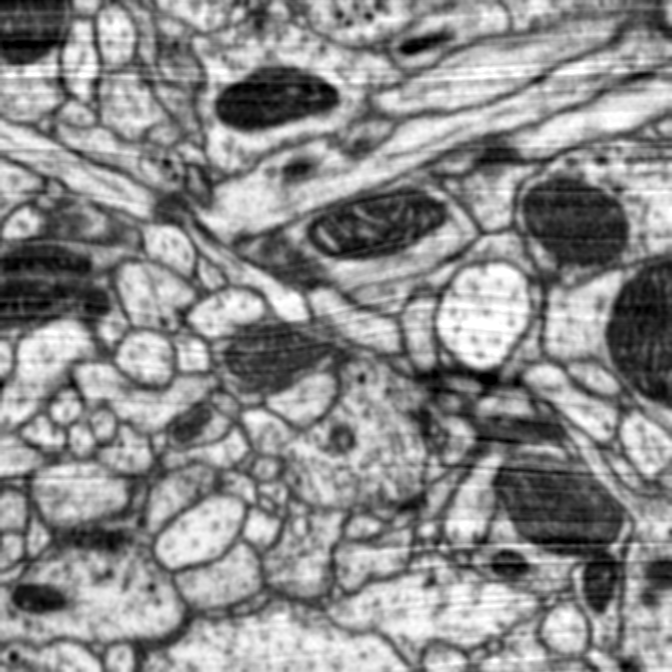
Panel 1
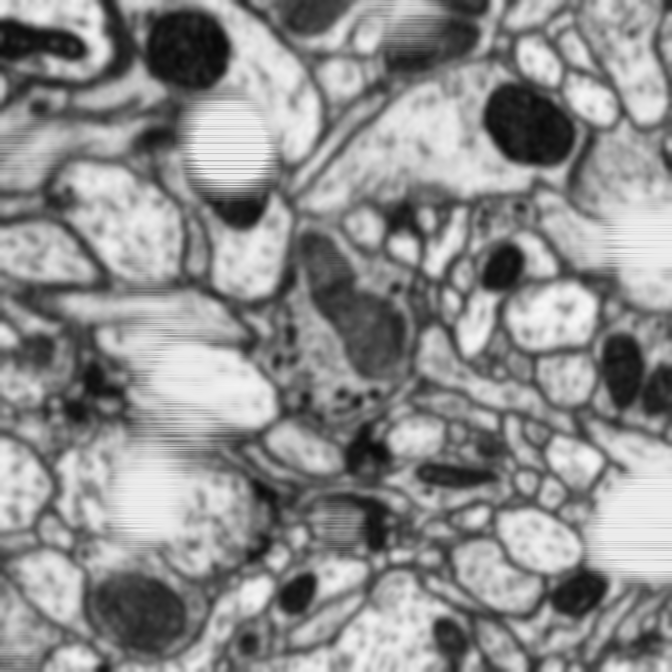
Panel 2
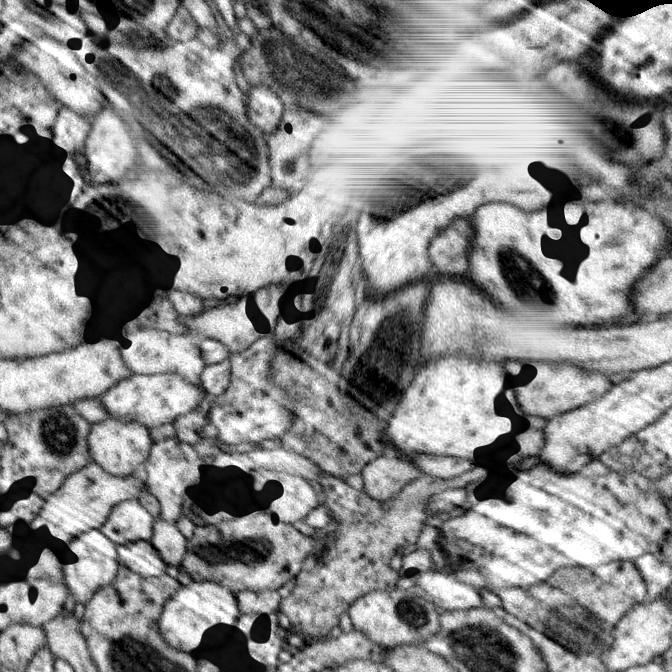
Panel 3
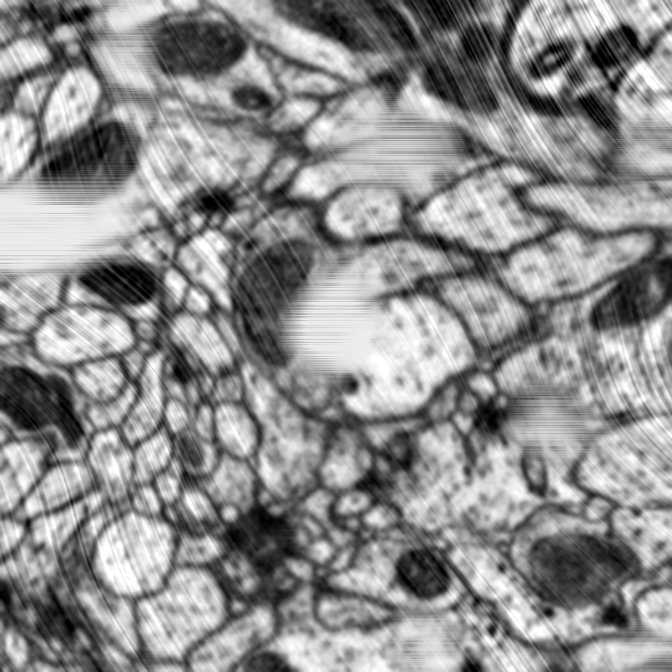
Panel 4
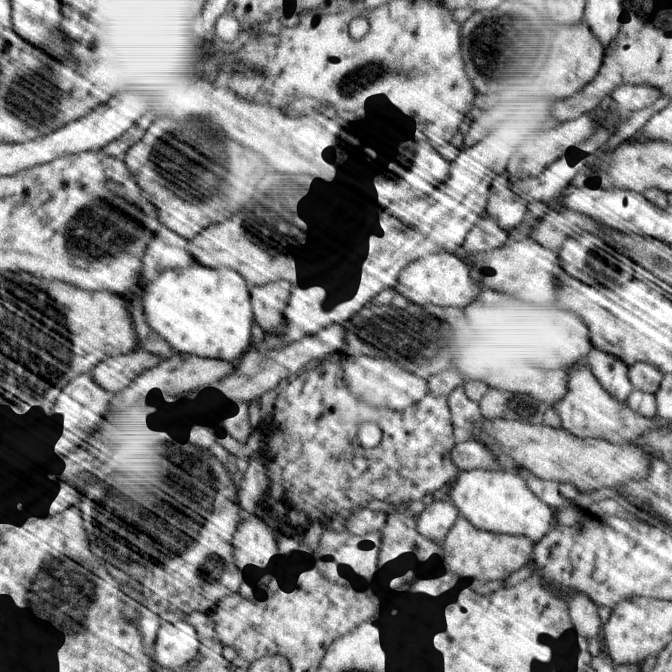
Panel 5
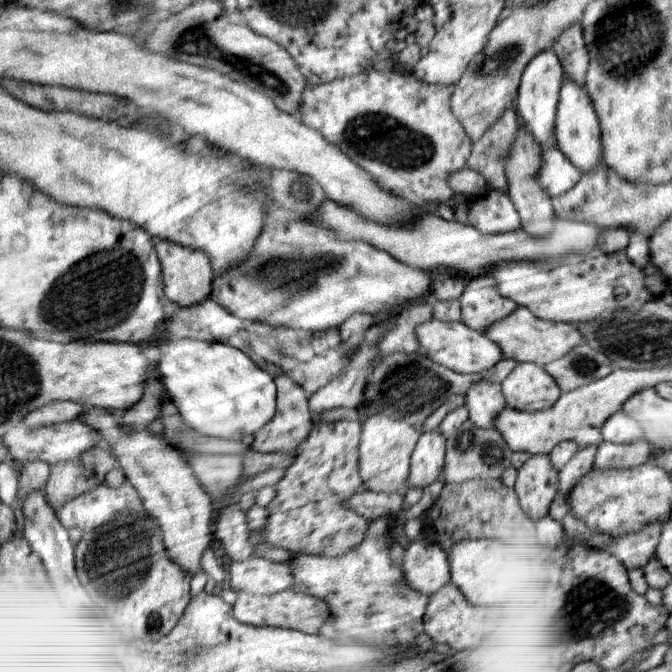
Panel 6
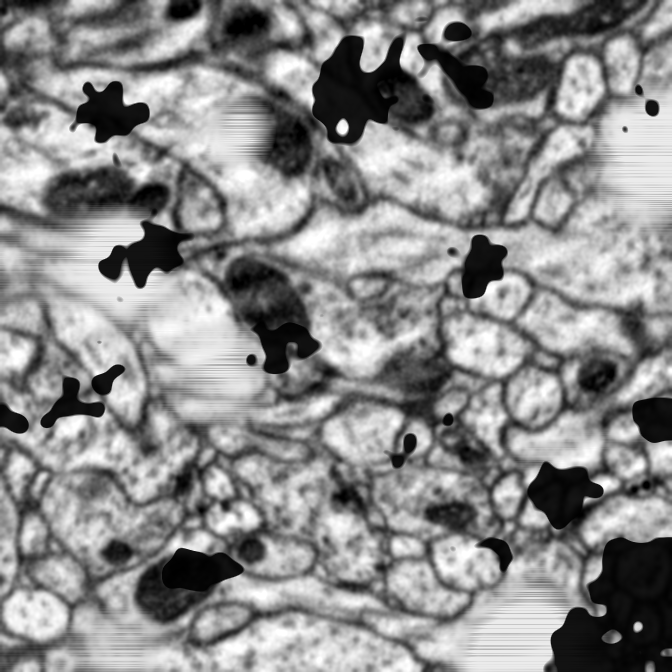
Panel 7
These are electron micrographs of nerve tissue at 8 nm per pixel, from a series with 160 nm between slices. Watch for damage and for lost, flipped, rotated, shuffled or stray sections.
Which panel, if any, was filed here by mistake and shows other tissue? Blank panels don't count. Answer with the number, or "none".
none

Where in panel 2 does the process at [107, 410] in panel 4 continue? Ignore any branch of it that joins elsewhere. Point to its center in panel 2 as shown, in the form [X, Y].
[436, 360]

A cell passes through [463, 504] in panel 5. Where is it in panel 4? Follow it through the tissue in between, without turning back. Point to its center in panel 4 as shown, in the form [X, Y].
[133, 555]

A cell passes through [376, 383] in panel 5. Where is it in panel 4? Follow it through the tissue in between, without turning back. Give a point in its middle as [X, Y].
[233, 428]

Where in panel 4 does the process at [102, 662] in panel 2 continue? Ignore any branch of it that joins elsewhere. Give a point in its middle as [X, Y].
[662, 611]

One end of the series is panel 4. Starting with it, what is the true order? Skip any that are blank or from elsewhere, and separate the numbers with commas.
4, 2, 3, 7, 6, 1, 5

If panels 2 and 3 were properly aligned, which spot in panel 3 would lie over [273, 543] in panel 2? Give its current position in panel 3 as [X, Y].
[427, 565]

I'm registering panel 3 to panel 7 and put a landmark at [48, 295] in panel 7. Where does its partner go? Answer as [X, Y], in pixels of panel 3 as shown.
[644, 394]

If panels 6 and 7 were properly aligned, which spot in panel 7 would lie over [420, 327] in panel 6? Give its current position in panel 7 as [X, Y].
[418, 311]

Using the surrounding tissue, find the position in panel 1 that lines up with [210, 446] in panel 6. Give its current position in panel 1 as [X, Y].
[478, 388]

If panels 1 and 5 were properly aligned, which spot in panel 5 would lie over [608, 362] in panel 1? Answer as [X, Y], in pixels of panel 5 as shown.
[86, 356]

